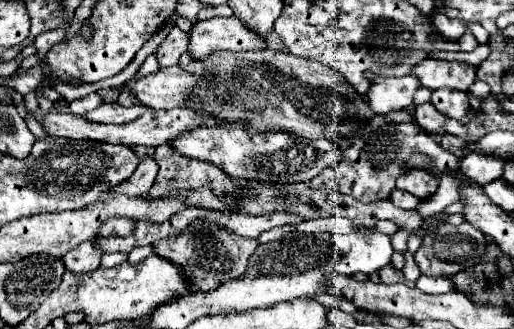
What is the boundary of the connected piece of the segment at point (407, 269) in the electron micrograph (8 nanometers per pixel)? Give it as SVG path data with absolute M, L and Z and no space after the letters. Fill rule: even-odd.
M412 253L406 255L406 263L404 263L404 267L402 267L402 273L404 273L410 281L416 281L416 279L420 277L420 269L418 269L418 265L416 265Z

